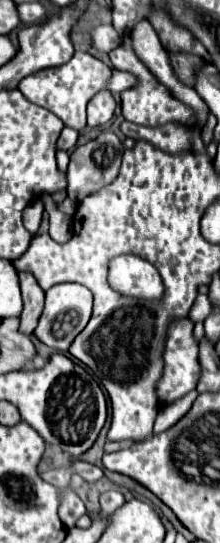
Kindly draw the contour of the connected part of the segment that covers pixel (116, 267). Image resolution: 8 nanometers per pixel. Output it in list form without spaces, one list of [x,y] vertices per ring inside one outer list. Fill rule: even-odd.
[[[121,255],[109,263],[109,285],[125,296],[141,301],[161,301],[163,283],[159,271],[141,257]]]

